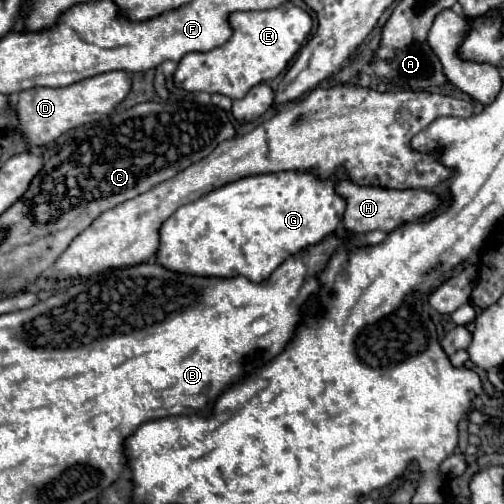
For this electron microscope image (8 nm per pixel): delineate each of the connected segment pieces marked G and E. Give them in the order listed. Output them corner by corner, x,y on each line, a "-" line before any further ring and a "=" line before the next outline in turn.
304,170
246,176
222,188
216,188
200,200
180,206
162,224
158,262
162,266
168,266
168,270
180,270
182,274
204,274
220,278
242,274
252,282
262,282
288,256
320,242
326,234
336,230
346,210
346,200
336,194
336,184
338,182
332,178
320,178
314,170
=
280,6
280,8
272,8
272,10
256,10
256,12
234,12
230,16
230,24
232,24
232,38
210,50
210,52
194,52
194,54
186,54
184,56
184,64
182,60
178,62
178,70
174,74
174,84
178,88
184,88
188,92
218,92
224,94
228,98
244,98
244,94
256,86
262,84
266,80
276,78
282,70
286,70
288,62
296,56
296,52
306,44
310,30
312,30
312,18
306,10
298,8
298,6

